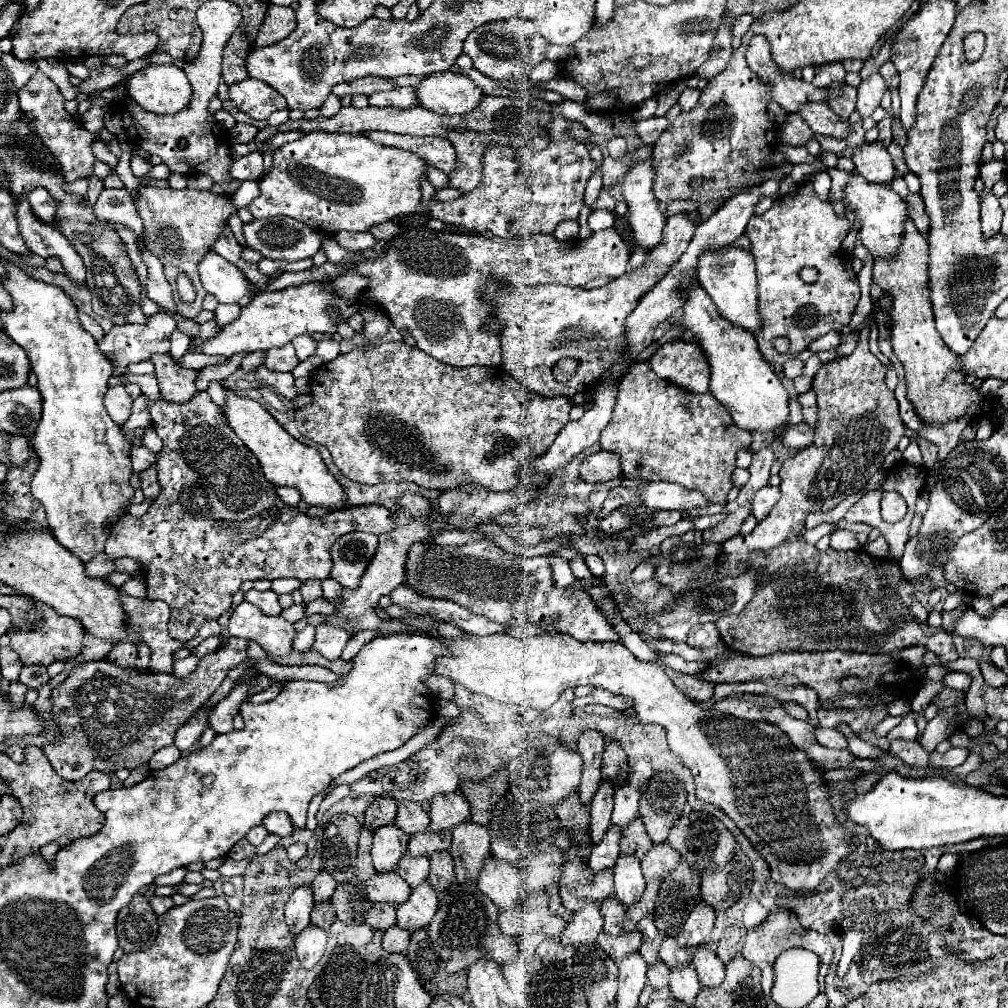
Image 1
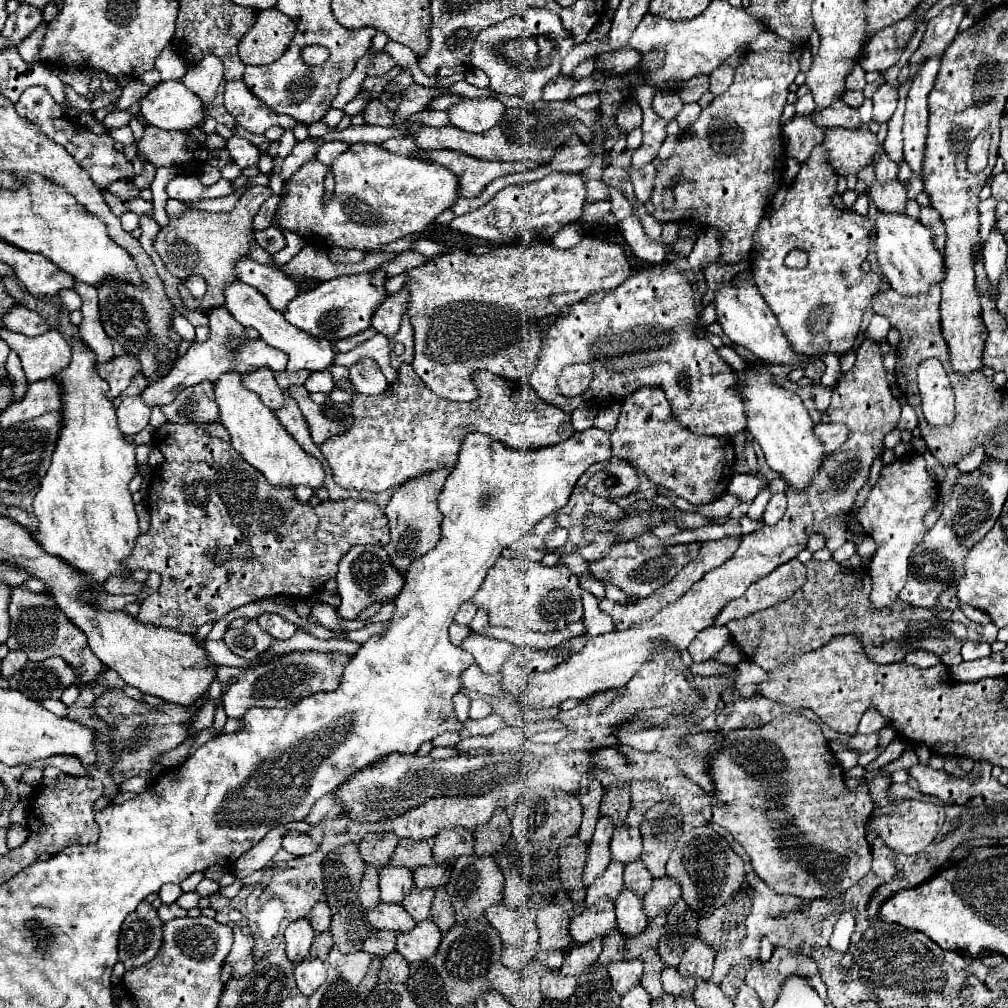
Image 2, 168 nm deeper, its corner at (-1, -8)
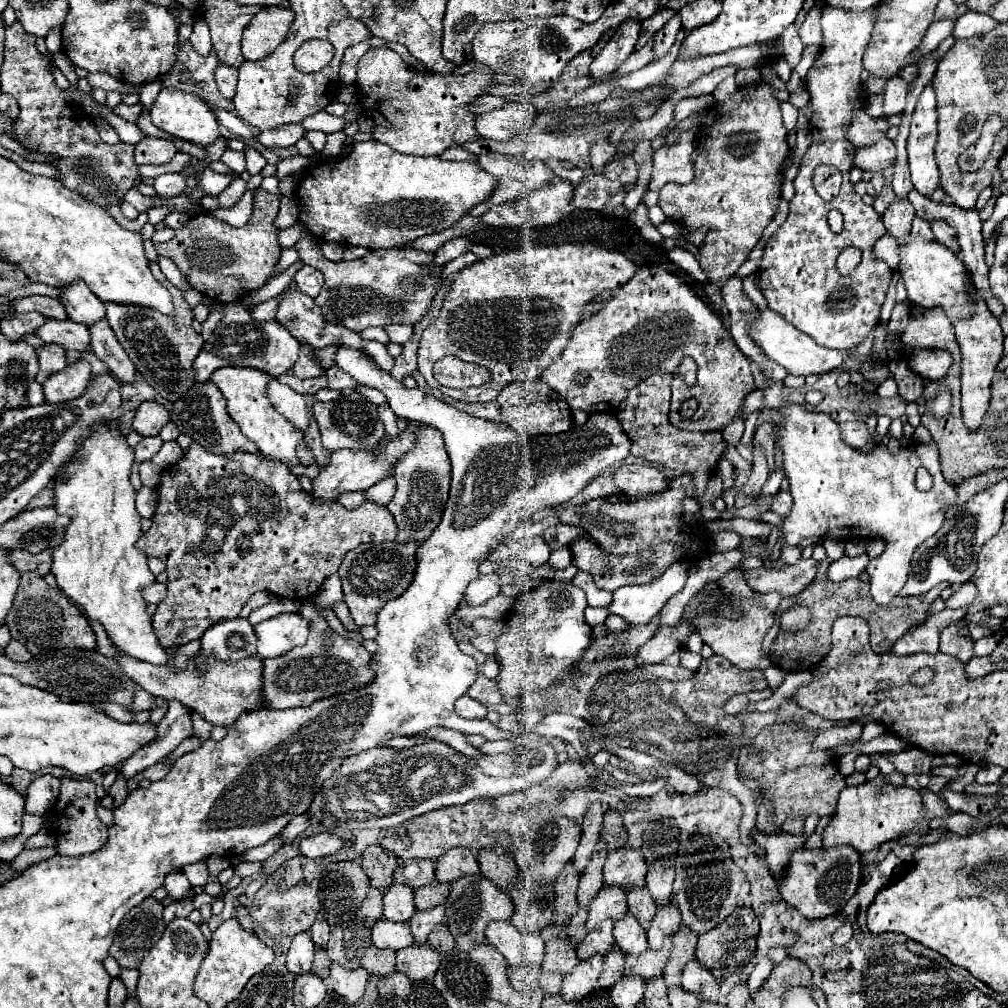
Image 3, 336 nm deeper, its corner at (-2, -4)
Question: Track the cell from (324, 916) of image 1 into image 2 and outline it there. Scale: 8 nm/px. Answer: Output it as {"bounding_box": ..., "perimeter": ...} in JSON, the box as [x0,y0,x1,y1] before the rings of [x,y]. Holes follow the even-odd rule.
{"bounding_box":[310,933,332,961],"perimeter":[[[318,933],[318,935],[314,937],[310,955],[312,955],[312,957],[320,957],[320,961],[326,961],[330,949],[332,949],[332,935],[330,935],[330,933]]]}

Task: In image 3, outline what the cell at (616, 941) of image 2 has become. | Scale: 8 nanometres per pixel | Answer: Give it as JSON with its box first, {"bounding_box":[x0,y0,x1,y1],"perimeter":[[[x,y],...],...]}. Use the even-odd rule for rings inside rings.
{"bounding_box":[599,945,625,989],"perimeter":[[[613,945],[613,949],[609,949],[609,953],[605,953],[603,971],[599,977],[599,989],[609,989],[613,985],[613,981],[617,981],[617,977],[623,975],[623,959],[625,959],[625,955],[615,945]]]}

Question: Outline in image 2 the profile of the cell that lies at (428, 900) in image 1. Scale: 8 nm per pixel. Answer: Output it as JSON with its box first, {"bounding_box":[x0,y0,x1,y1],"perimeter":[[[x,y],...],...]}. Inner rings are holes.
{"bounding_box":[396,919,442,963],"perimeter":[[[428,919],[428,921],[422,921],[420,925],[416,925],[412,929],[412,933],[400,933],[396,937],[396,951],[408,963],[428,961],[436,953],[440,939],[442,939],[440,929],[432,923],[432,919]]]}

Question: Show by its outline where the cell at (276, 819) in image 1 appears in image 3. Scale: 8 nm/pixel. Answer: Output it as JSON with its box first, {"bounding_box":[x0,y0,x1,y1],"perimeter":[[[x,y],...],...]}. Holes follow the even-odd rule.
{"bounding_box":[299,833,343,859],"perimeter":[[[317,833],[317,835],[311,835],[311,837],[303,837],[299,841],[301,855],[311,857],[311,859],[335,855],[341,849],[341,845],[343,845],[343,841],[333,833]]]}

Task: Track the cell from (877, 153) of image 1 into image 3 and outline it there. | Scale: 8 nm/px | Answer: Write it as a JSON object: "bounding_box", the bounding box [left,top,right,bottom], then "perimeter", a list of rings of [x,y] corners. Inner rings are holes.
{"bounding_box":[881,197,915,239],"perimeter":[[[895,197],[895,201],[885,209],[881,219],[883,219],[887,231],[901,239],[911,231],[913,217],[915,217],[915,209],[913,209],[913,205],[909,205],[909,199]]]}

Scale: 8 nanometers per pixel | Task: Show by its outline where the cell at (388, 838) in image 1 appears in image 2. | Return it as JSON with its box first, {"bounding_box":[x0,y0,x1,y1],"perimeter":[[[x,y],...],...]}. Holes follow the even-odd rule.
{"bounding_box":[380,865,412,905],"perimeter":[[[386,865],[384,869],[380,869],[380,899],[384,903],[402,905],[410,889],[412,873],[408,873],[408,869],[396,869],[394,865]]]}

